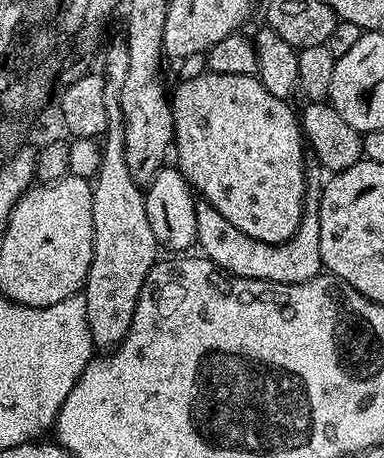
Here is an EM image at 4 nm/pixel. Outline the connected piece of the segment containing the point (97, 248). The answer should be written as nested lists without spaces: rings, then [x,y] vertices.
[[[117,37],[104,51],[102,74],[107,130],[101,146],[99,173],[92,188],[94,253],[91,255],[90,273],[82,292],[86,301],[87,323],[90,325],[92,341],[97,348],[104,347],[100,349],[113,348],[124,339],[132,324],[142,285],[157,262],[160,251],[146,214],[143,188],[134,182],[126,165],[121,91],[129,67],[129,50],[126,49],[124,39]]]

